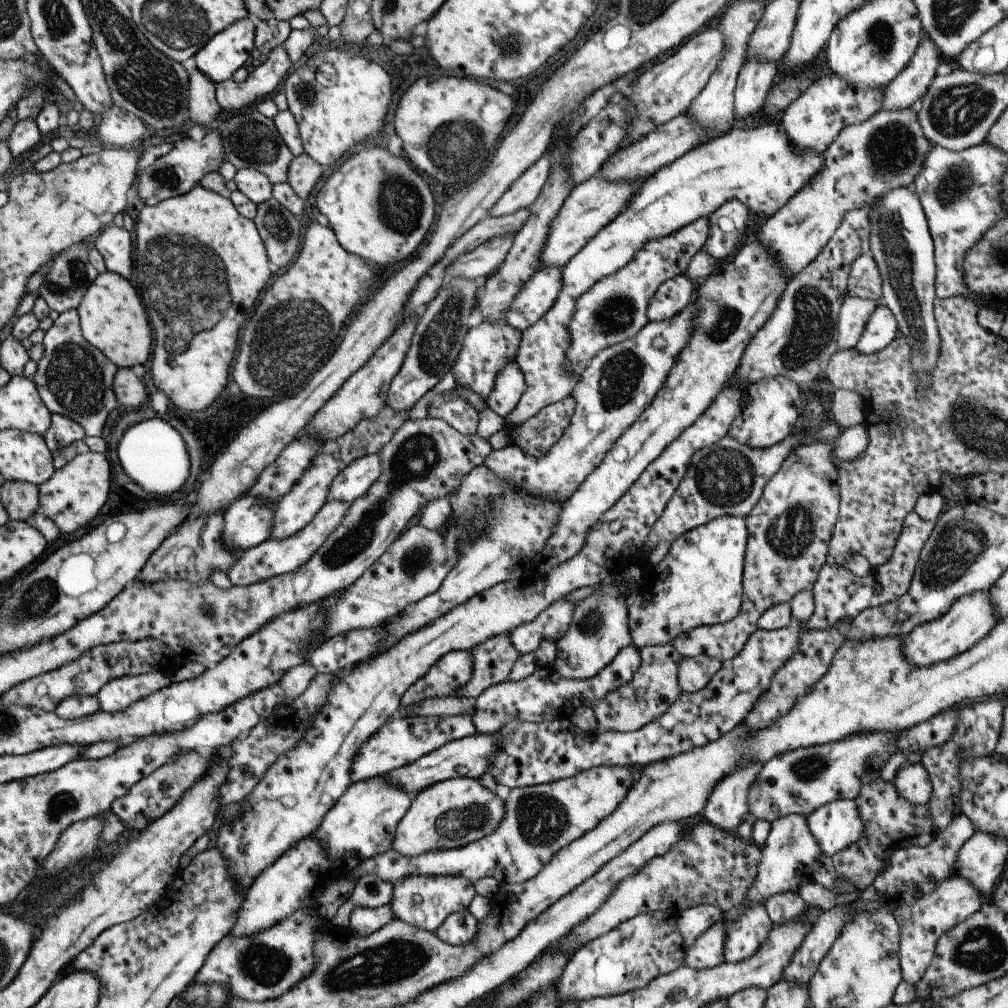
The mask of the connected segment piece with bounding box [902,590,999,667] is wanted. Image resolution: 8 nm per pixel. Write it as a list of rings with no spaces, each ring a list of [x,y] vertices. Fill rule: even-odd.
[[[988,590],[975,591],[955,599],[941,616],[915,626],[903,636],[902,655],[911,664],[928,667],[941,661],[949,660],[969,650],[981,640],[999,622]]]

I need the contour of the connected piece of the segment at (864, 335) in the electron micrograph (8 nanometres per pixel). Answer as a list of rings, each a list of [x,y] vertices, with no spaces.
[[[879,304],[871,313],[863,332],[858,336],[856,351],[871,354],[885,348],[899,334],[893,313]]]

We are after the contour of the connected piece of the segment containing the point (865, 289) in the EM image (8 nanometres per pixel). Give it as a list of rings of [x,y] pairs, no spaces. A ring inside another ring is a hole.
[[[859,255],[850,266],[846,282],[847,295],[878,297],[881,277],[872,256]]]

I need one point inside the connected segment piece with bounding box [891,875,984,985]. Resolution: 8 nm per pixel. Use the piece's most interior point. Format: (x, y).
(920, 923)

